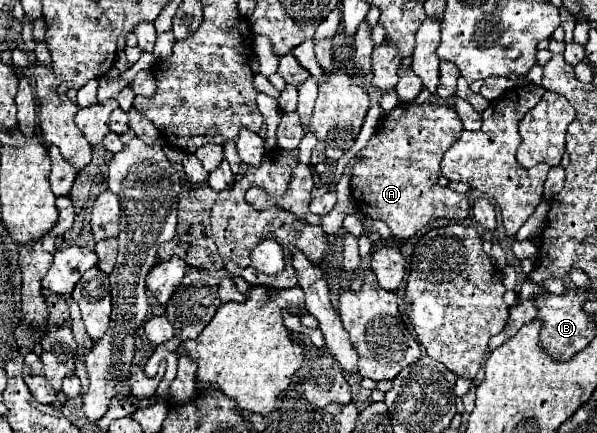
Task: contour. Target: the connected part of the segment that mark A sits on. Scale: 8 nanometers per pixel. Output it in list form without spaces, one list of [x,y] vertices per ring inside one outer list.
[[[409,102],[409,104],[397,104],[389,114],[381,114],[375,134],[369,138],[367,146],[357,154],[359,162],[355,162],[349,170],[351,198],[355,202],[355,208],[371,220],[383,220],[391,228],[393,236],[403,240],[413,238],[423,226],[427,226],[431,220],[437,218],[465,220],[469,216],[467,196],[437,184],[441,158],[451,148],[451,144],[459,138],[461,130],[463,124],[459,122],[455,108],[447,104]]]

